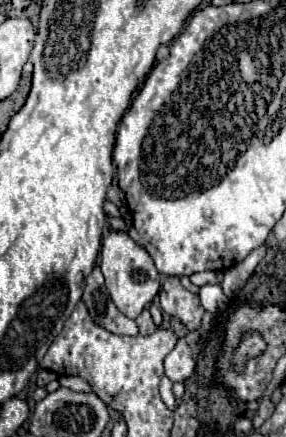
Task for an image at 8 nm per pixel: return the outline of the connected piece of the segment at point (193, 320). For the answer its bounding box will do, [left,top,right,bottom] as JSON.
[159,276,205,330]

